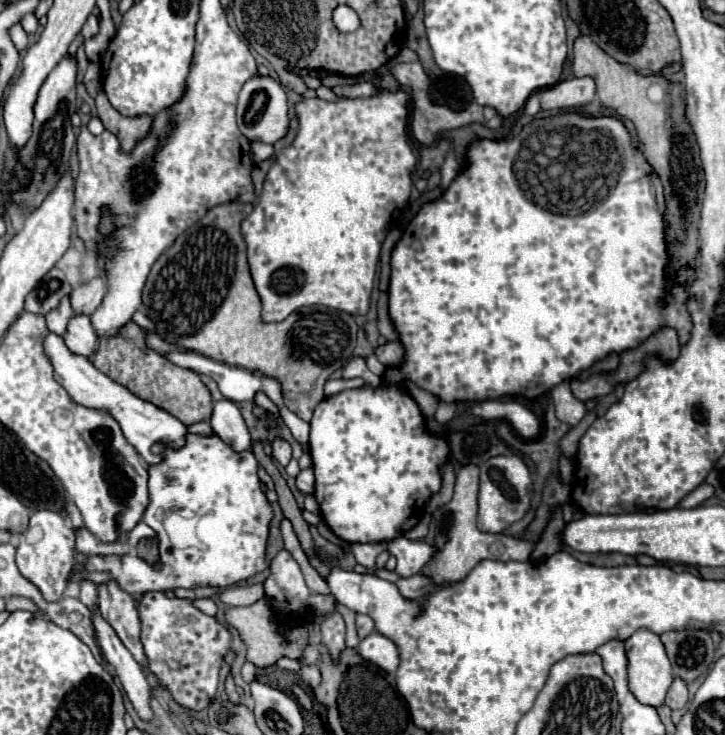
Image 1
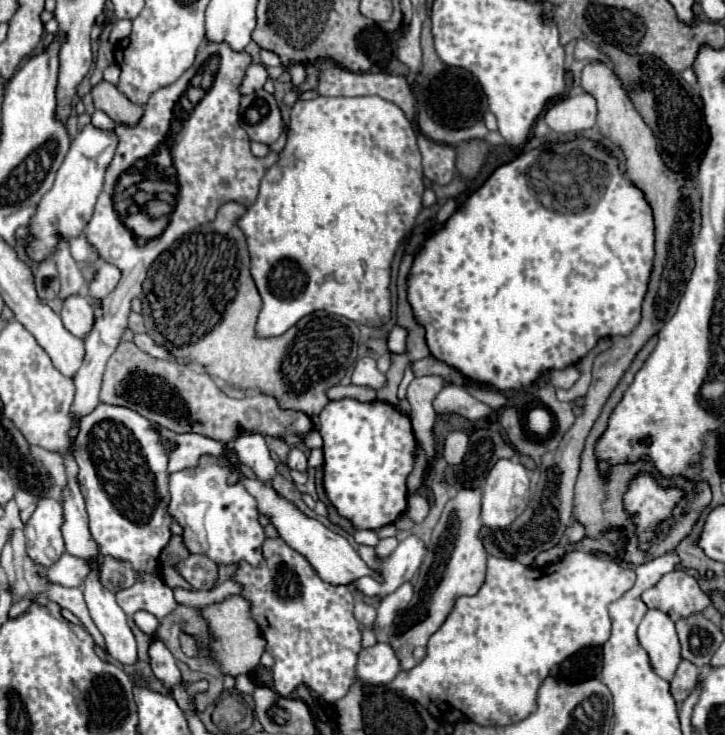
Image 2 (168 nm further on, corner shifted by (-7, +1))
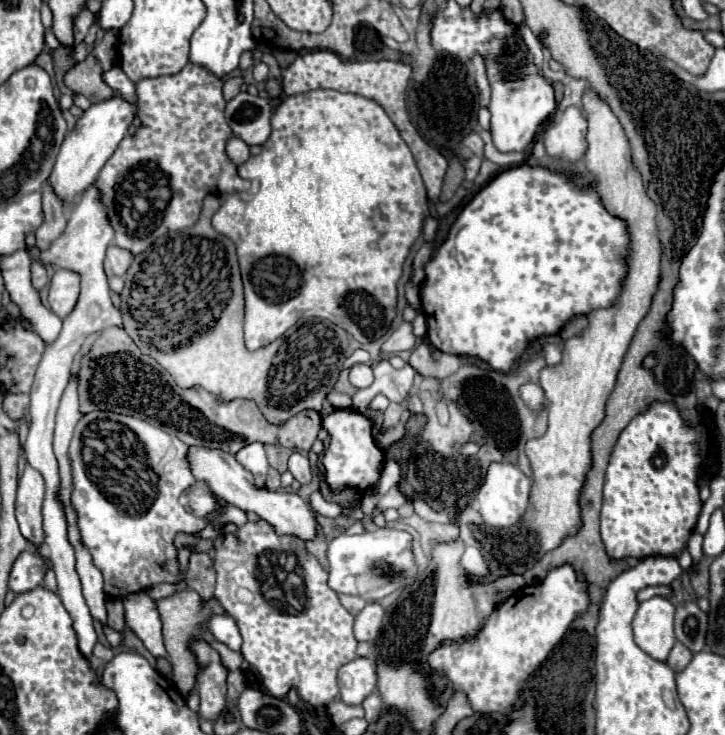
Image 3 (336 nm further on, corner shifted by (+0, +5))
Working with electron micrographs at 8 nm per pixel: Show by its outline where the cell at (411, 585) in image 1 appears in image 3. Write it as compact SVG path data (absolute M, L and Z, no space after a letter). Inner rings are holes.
M369 602L357 616L355 616L355 638L359 642L371 642L377 638L381 620L383 620L383 606L379 602Z

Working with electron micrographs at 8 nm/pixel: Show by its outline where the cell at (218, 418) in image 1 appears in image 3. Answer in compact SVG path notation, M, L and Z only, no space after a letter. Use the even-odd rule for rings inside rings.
M255 442L255 444L247 444L247 448L241 448L235 458L253 474L255 484L257 486L265 486L265 476L269 470L269 462L267 462L267 454L263 444Z

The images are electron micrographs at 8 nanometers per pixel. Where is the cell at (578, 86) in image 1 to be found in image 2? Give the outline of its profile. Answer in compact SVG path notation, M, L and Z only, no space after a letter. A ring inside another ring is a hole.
M590 94L558 100L544 116L550 130L558 134L580 134L596 124L596 104Z

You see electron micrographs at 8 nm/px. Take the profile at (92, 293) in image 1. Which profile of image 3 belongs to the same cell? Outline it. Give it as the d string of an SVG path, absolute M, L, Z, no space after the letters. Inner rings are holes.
M109 246L107 248L107 256L105 256L105 274L107 278L111 276L123 276L127 272L127 268L131 266L131 254L127 250L121 250L117 246Z

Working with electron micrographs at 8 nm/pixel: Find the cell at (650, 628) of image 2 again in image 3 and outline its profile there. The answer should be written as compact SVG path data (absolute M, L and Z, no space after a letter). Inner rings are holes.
M653 596L639 604L639 610L633 618L635 642L651 658L665 662L673 644L673 614L675 606L661 596Z

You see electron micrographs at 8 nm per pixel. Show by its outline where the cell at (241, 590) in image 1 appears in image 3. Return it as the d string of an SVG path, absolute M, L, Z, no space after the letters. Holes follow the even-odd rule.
M179 580L179 584L155 584L147 590L147 594L153 600L163 600L163 596L171 596L171 592L181 592L183 588L187 588L187 584L183 580Z

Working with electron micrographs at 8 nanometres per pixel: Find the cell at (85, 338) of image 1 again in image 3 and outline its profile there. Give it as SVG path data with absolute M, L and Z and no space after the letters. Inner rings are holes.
M57 270L49 286L49 304L59 318L67 318L79 300L79 276L69 270Z

